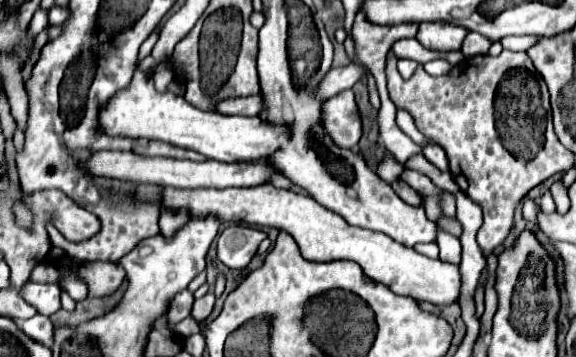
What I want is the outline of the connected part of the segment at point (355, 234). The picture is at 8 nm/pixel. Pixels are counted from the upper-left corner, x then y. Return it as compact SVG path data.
M273 185L259 187L241 187L241 189L173 189L165 187L163 207L169 209L189 209L193 217L201 217L203 213L217 215L221 221L245 221L263 227L285 229L295 237L301 253L309 261L337 261L349 259L361 265L367 277L385 283L397 295L409 295L417 301L429 301L435 305L451 305L459 299L459 267L451 263L443 263L439 259L429 259L415 249L409 249L385 233L377 233L371 229L361 229L349 225L341 215L325 209L313 197L277 189Z

